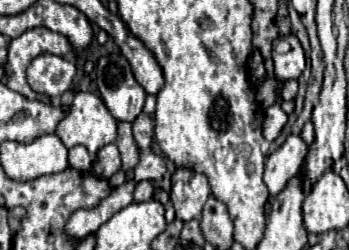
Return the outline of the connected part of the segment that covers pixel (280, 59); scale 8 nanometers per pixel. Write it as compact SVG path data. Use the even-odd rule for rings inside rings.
M288 34L286 40L290 42L290 50L286 54L272 52L272 58L274 58L274 74L282 82L292 80L292 78L298 78L304 72L304 66L306 66L304 50L302 50L300 40L296 38L296 34Z

